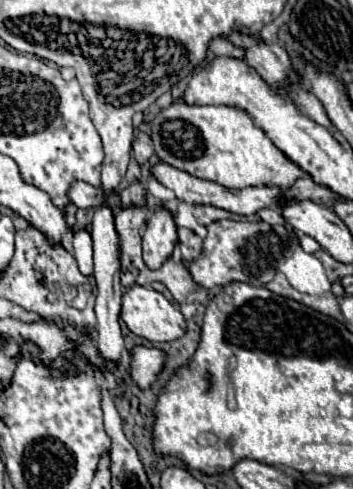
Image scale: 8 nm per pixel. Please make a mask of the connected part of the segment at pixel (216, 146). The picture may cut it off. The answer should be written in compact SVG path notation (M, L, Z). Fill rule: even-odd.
M174 102L160 110L150 122L150 138L162 162L228 188L268 184L292 186L296 178L304 176L304 172L288 160L258 126L254 126L244 110L232 106L190 106L186 102Z

